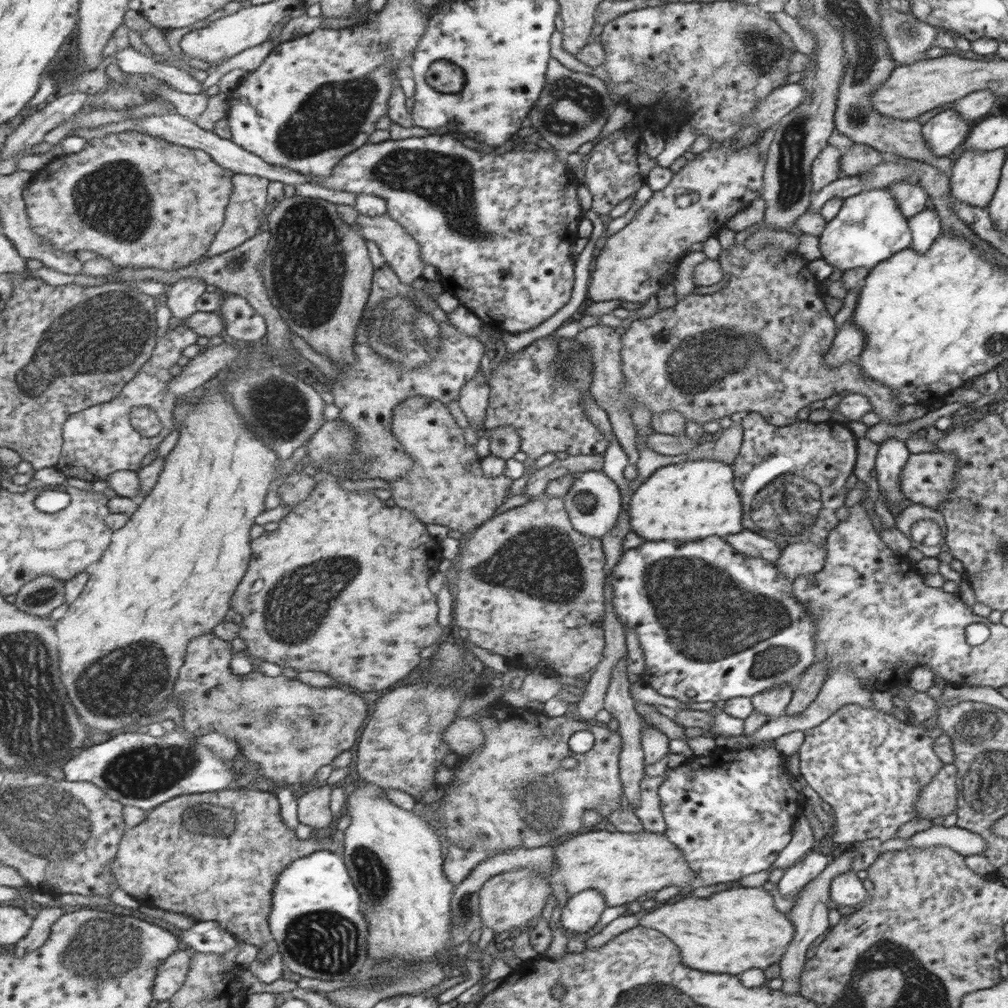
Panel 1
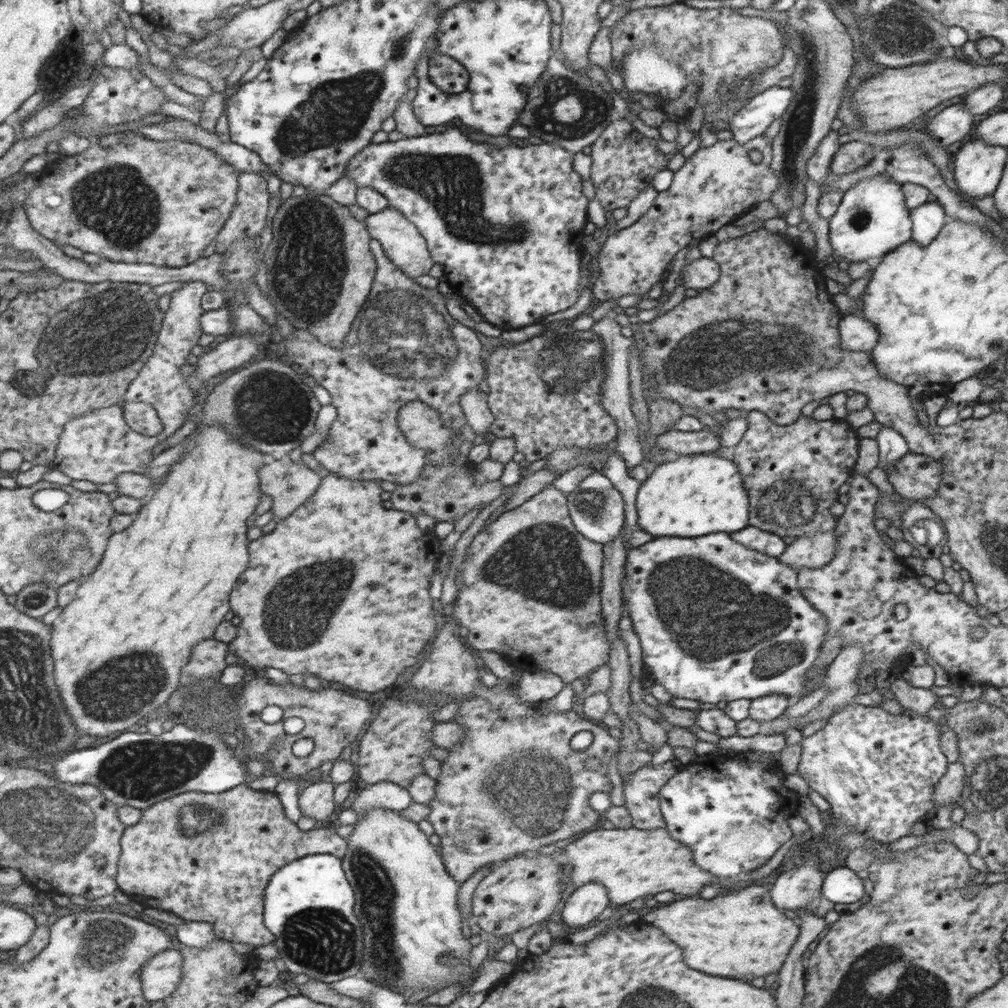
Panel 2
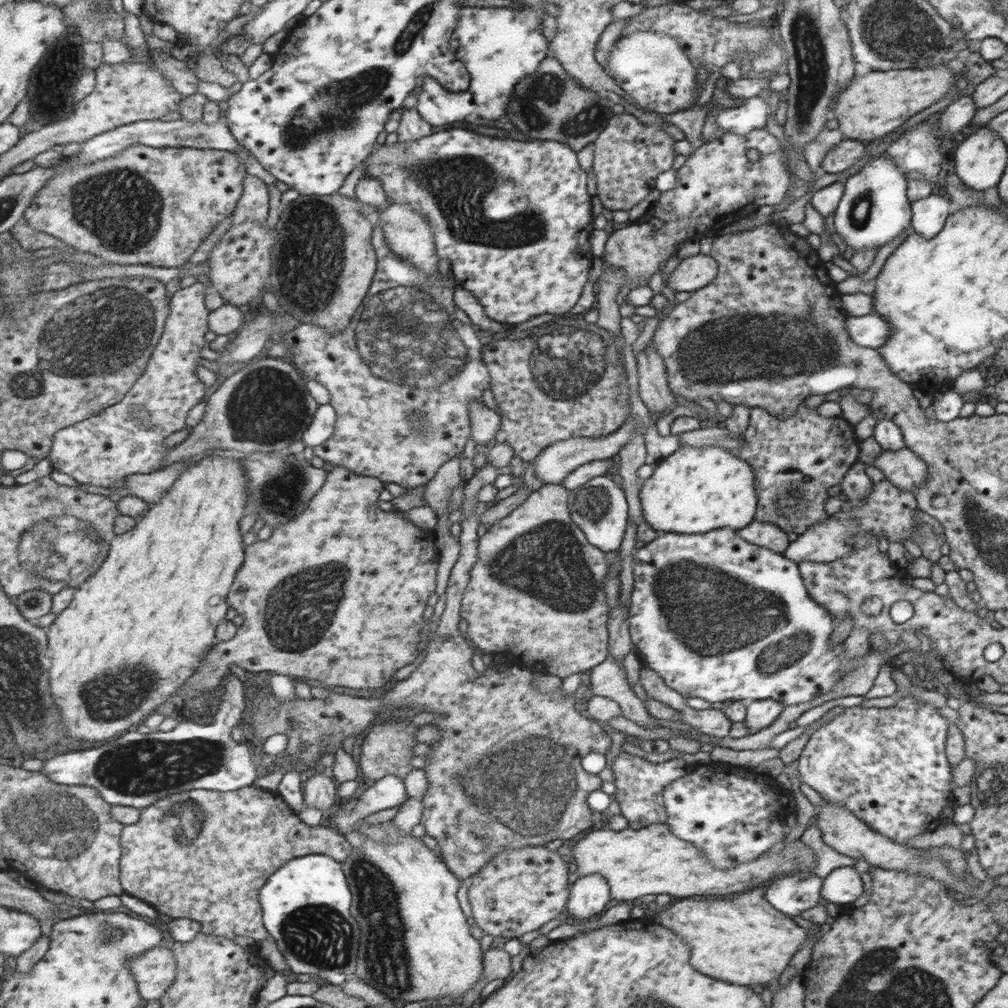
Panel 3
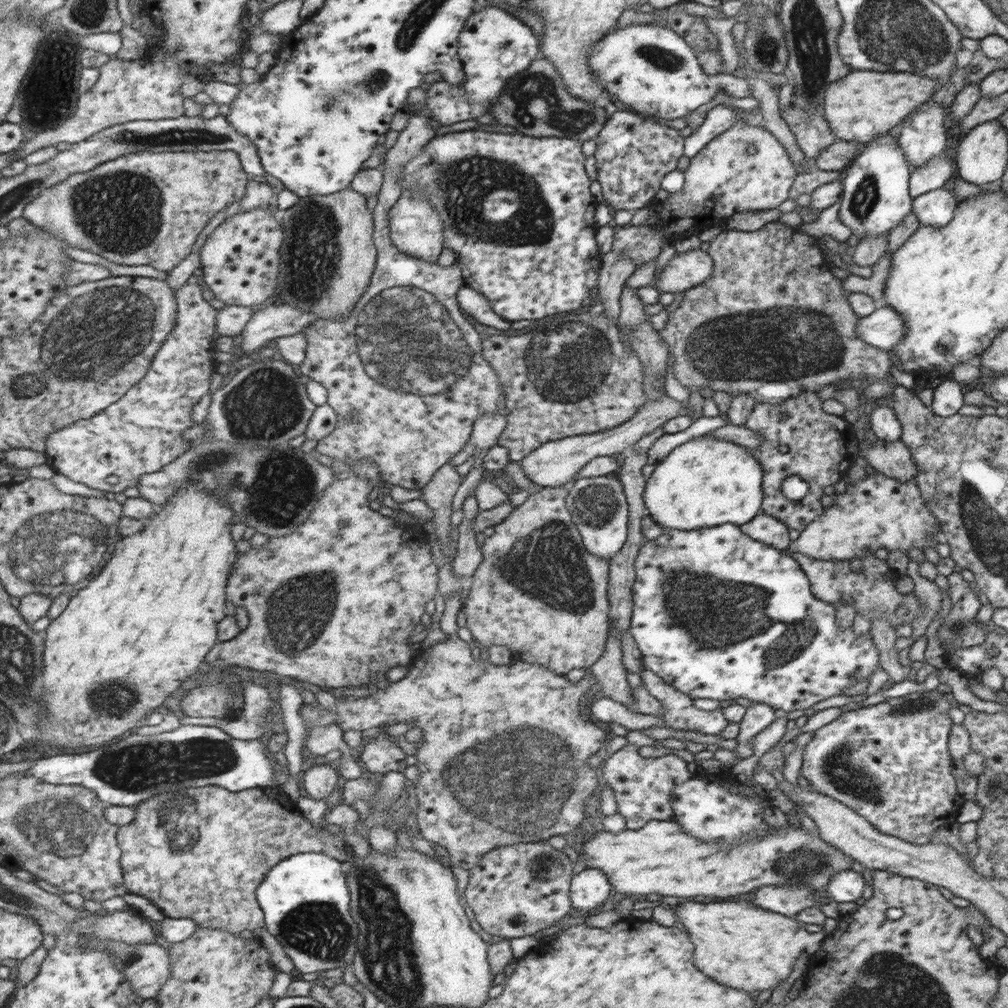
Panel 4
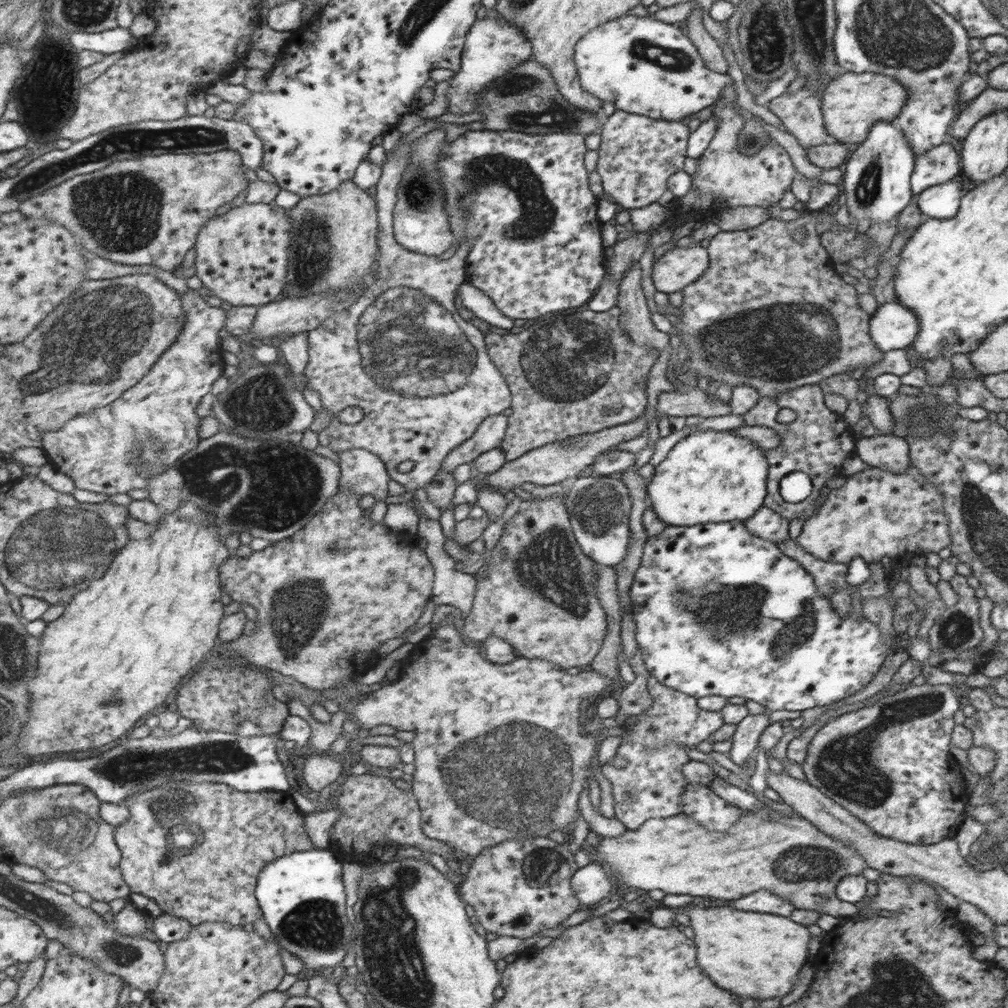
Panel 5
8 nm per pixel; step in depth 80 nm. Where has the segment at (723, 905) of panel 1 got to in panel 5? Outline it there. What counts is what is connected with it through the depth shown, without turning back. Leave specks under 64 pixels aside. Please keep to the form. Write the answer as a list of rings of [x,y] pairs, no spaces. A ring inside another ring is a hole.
[[[691,906],[687,918],[693,931],[693,940],[699,944],[699,968],[719,984],[719,988],[737,994],[741,1000],[781,999],[789,993],[795,974],[799,972],[805,950],[809,944],[809,932],[789,917],[762,912],[743,912],[729,906]]]

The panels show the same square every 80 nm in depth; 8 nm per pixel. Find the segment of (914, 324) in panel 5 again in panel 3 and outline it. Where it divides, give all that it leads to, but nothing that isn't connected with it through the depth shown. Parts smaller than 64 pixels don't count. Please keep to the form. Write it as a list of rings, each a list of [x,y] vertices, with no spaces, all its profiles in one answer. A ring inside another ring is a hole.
[[[869,313],[865,316],[851,316],[847,322],[847,333],[851,341],[865,348],[880,347],[889,334],[888,322],[881,314]]]

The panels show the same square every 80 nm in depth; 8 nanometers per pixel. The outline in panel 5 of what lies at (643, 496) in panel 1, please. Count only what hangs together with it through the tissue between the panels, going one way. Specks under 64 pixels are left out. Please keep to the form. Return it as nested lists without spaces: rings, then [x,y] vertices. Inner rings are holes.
[[[696,430],[682,438],[666,457],[654,466],[654,474],[646,480],[646,496],[655,517],[667,526],[687,527],[706,523],[738,521],[744,523],[761,508],[766,498],[769,463],[753,440],[730,430]]]

